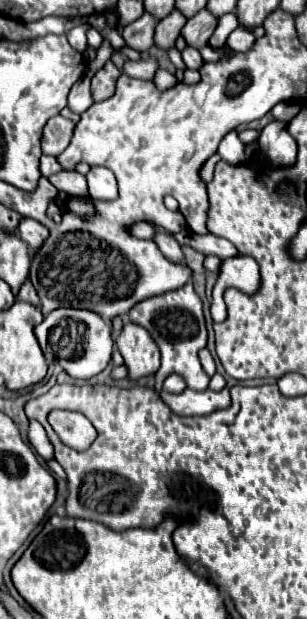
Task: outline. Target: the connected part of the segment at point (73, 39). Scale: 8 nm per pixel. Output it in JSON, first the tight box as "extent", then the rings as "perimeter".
{"extent":[67,24,91,52],"perimeter":[[[79,24],[79,26],[75,26],[69,34],[67,34],[67,38],[69,38],[69,42],[71,42],[71,46],[75,46],[75,50],[79,50],[79,52],[83,52],[83,50],[87,49],[87,30],[91,28],[91,24]]]}

